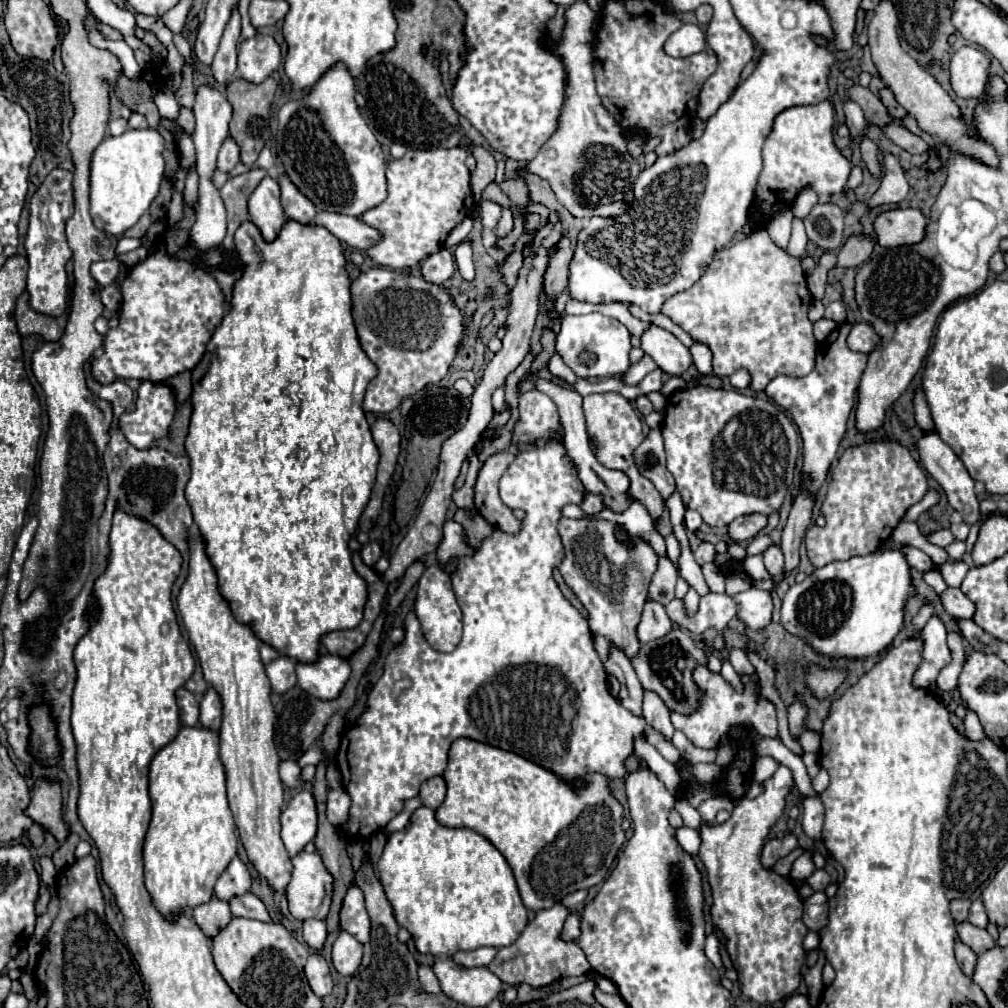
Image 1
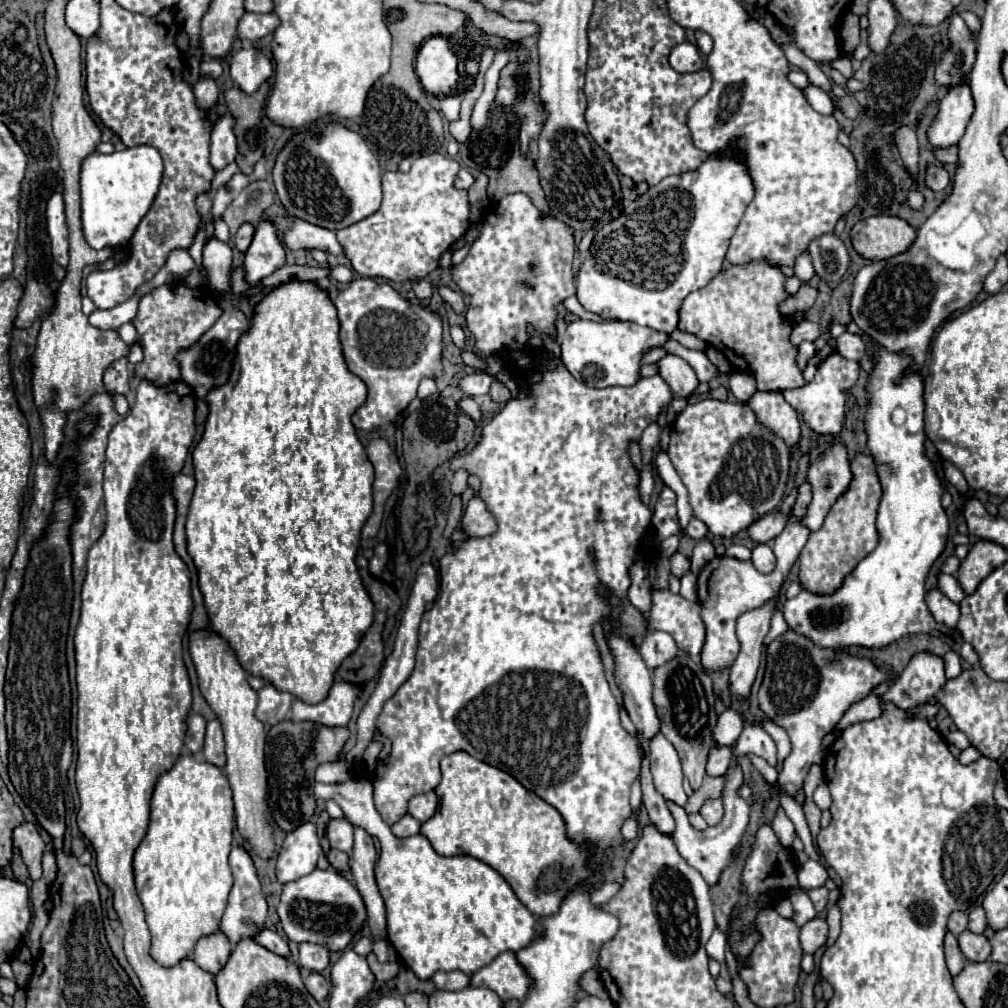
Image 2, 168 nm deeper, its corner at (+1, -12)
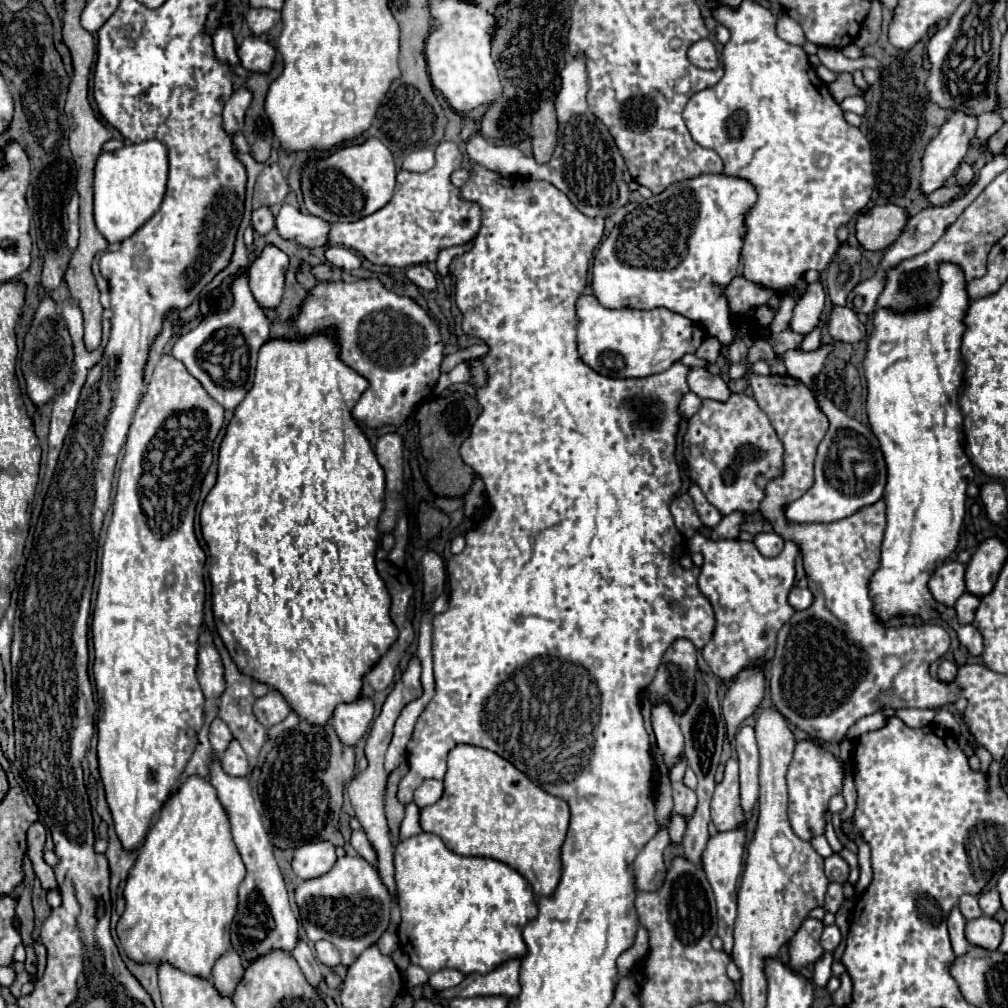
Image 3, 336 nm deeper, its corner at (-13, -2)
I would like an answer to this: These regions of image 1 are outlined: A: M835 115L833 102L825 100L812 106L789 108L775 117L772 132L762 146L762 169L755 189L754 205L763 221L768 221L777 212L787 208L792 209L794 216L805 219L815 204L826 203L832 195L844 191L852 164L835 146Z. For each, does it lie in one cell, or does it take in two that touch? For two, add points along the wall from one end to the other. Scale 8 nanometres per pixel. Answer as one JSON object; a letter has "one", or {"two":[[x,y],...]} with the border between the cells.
{"A":{"two":[[818,202],[818,196],[814,189],[811,186],[805,186],[796,195],[792,208]]}}

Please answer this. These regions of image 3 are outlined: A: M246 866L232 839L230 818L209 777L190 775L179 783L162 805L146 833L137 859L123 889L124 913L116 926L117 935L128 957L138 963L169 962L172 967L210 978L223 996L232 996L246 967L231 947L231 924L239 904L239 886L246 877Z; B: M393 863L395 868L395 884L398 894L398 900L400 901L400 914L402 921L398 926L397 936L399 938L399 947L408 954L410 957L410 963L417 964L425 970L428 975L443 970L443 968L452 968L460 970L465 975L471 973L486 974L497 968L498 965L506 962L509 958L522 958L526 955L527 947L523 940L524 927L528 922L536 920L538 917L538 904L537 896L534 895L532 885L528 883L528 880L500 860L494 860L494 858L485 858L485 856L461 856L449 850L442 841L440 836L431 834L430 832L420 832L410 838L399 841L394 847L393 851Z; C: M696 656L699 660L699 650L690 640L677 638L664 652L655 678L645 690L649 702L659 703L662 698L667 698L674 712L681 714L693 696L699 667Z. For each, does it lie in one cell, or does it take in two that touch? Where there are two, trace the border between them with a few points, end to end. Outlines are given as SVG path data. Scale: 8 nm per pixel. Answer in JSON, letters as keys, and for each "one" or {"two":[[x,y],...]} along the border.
{"A":{"two":[[230,946],[214,962],[210,971],[210,977]]},"B":"one","C":"one"}

